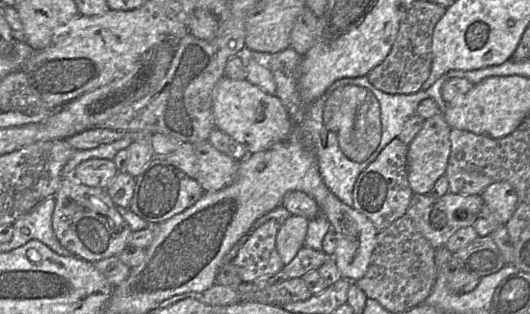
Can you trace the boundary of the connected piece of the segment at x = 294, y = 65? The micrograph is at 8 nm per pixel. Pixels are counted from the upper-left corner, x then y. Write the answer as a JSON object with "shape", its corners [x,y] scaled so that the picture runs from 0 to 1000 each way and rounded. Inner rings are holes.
{"shape":[[[545,150],[530,166],[500,185],[500,204],[513,232],[521,268],[519,303],[542,350],[553,398],[566,417],[566,439],[592,481],[604,557],[613,589],[657,656],[666,653],[666,599],[677,554],[715,494],[719,478],[743,439],[749,439],[760,395],[785,360],[791,328],[804,315],[817,315],[832,360],[843,341],[834,309],[834,274],[843,255],[843,236],[823,255],[804,290],[779,299],[732,299],[709,283],[694,255],[692,239],[670,248],[647,248],[632,258],[600,315],[585,331],[572,331],[562,283],[562,232],[570,182]]]}

